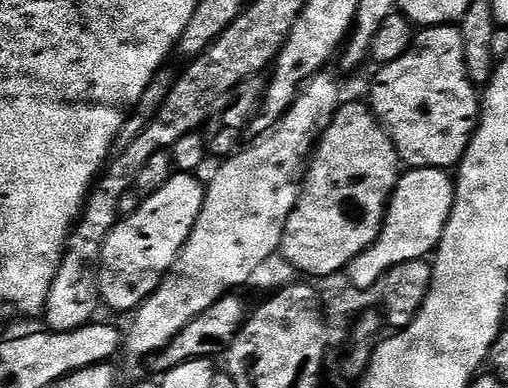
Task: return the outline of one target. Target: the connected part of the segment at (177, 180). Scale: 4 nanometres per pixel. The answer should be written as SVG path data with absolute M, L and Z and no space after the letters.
M176 172L161 188L161 192L153 192L153 196L142 199L137 212L128 218L120 218L113 232L105 240L103 255L99 261L99 297L104 307L111 310L128 310L134 312L143 305L143 301L158 288L164 276L171 271L171 265L177 260L185 240L193 232L193 224L203 207L204 183L198 182L191 172Z

